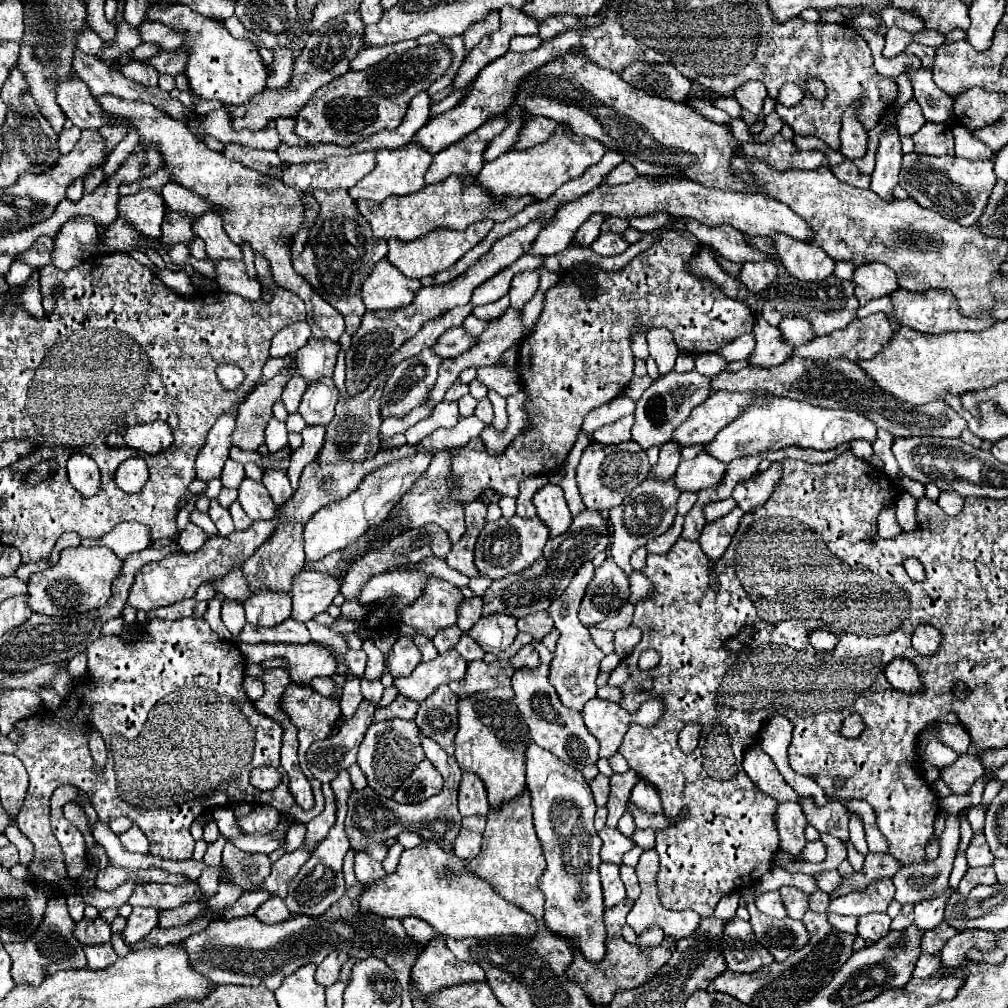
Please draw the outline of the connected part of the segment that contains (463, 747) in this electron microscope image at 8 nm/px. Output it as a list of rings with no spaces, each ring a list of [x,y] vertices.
[[[496,687],[458,701],[458,733],[454,757],[462,771],[476,773],[488,791],[490,807],[496,811],[504,803],[520,797],[526,789],[524,757],[530,745],[528,725],[514,705],[512,687]]]

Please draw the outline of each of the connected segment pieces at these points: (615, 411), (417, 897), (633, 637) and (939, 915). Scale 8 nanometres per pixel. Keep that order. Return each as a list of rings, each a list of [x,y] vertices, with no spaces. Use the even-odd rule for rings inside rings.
[[[618,395],[616,399],[612,399],[606,405],[596,407],[586,419],[584,419],[584,431],[588,435],[592,435],[598,427],[606,425],[606,423],[614,423],[624,415],[632,415],[634,413],[634,401],[628,395]]]
[[[422,841],[418,847],[406,849],[394,873],[376,881],[376,885],[364,885],[364,891],[358,897],[358,907],[360,913],[376,913],[378,917],[418,917],[432,925],[438,935],[452,939],[510,933],[532,937],[538,929],[532,915],[500,899],[490,883],[464,869],[464,859],[444,853],[432,841]]]
[[[630,625],[626,629],[618,629],[614,633],[614,651],[620,659],[628,657],[628,653],[632,653],[632,649],[640,643],[640,629],[636,629],[636,625]]]
[[[946,889],[940,897],[934,897],[930,901],[920,901],[918,905],[914,905],[914,925],[920,931],[934,929],[944,919],[944,903],[950,893],[952,889]]]

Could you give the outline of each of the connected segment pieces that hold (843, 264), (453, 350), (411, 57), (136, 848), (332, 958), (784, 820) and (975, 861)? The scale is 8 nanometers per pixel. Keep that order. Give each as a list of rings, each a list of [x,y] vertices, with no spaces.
[[[838,261],[835,263],[834,275],[842,280],[849,280],[853,277],[856,266],[848,261]]]
[[[454,327],[454,329],[448,329],[448,333],[442,333],[440,341],[436,341],[436,345],[432,347],[432,351],[438,357],[442,357],[442,359],[446,359],[446,357],[458,357],[460,353],[464,353],[464,351],[468,351],[472,347],[474,339],[476,337],[472,337],[472,335],[464,337],[464,329]]]
[[[440,39],[434,45],[418,45],[404,53],[392,53],[364,71],[350,71],[314,93],[308,105],[296,115],[296,133],[308,139],[310,145],[338,143],[350,147],[380,129],[394,129],[404,119],[410,101],[418,93],[428,91],[450,65],[452,53],[444,45],[444,39]]]
[[[130,827],[122,835],[118,835],[118,839],[122,847],[130,853],[148,853],[148,839],[144,837],[144,833],[138,827]]]
[[[332,951],[332,953],[318,965],[318,969],[316,969],[316,981],[318,981],[320,985],[324,985],[324,987],[336,983],[338,973],[340,973],[340,967],[342,967],[342,963],[344,963],[346,959],[348,959],[346,953]]]
[[[780,803],[776,811],[776,821],[780,833],[780,847],[798,857],[806,847],[804,829],[808,825],[800,803]]]
[[[974,835],[968,849],[966,849],[966,859],[970,867],[984,867],[984,865],[992,865],[994,857],[992,851],[988,849],[988,843],[984,839],[984,835]]]

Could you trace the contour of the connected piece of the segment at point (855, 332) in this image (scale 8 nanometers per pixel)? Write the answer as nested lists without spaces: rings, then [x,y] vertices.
[[[874,313],[864,319],[854,319],[852,325],[838,329],[836,333],[830,333],[828,337],[816,337],[808,345],[800,345],[792,351],[792,357],[800,359],[850,359],[850,361],[860,361],[860,359],[872,359],[890,339],[892,339],[892,325],[884,313]]]

